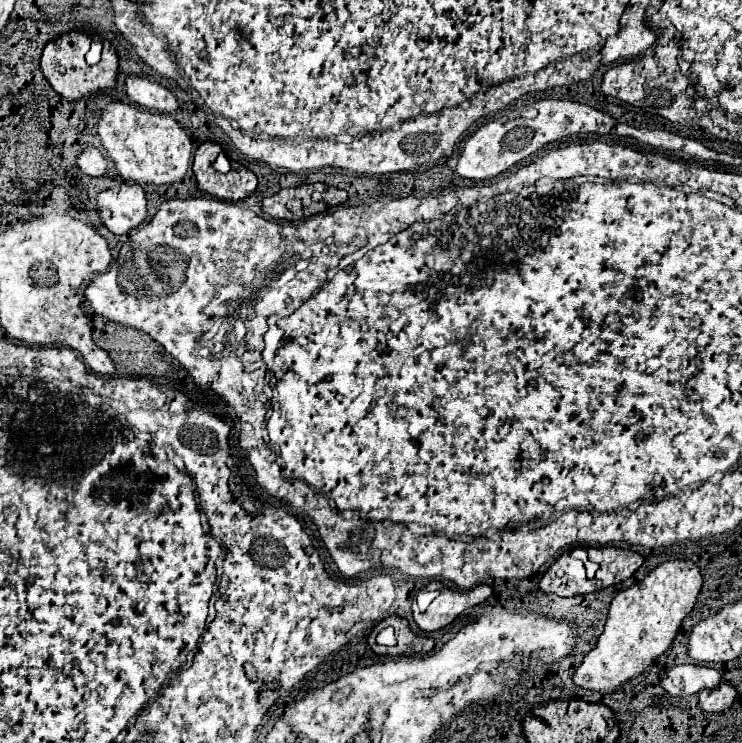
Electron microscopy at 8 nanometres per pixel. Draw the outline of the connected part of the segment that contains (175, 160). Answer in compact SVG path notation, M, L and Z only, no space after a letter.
M113 101L101 111L97 133L121 177L139 185L169 185L181 181L191 163L191 139L171 115L157 115Z

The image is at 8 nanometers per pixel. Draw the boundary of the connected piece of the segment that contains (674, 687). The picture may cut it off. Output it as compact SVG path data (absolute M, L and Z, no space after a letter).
M675 665L661 677L661 687L669 695L693 695L701 689L715 689L721 683L721 675L703 665Z

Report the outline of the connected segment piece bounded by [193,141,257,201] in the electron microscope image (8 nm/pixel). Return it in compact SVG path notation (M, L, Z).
M205 141L197 147L193 157L193 173L199 189L225 201L239 201L249 197L257 187L255 173L237 163L233 163L227 173L215 171L213 163L219 153L221 145L211 141Z

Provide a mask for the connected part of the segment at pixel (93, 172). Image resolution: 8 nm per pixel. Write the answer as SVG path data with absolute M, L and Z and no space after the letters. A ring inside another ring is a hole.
M85 147L77 153L77 167L89 177L101 177L107 171L107 159L97 147Z

